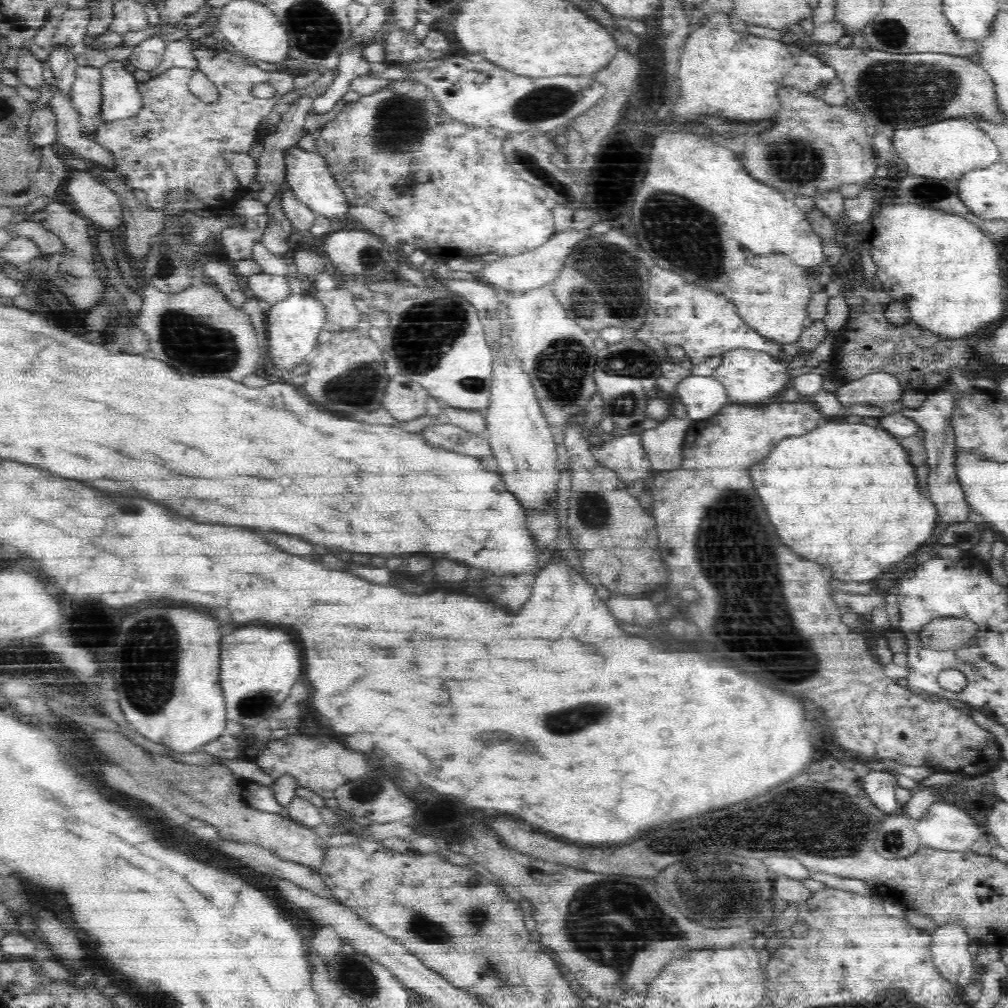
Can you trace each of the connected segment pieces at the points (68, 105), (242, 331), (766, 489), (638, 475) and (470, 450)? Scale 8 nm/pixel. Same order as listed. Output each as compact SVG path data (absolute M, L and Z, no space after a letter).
M57 88L51 98L51 105L56 113L56 141L59 147L66 148L73 154L99 160L106 168L112 169L114 159L110 151L95 140L80 135L80 117L72 104L70 96Z
M141 275L139 282L142 284L143 298L139 315L134 317L138 329L143 330L149 338L146 358L162 358L164 362L170 362L170 366L178 366L184 374L192 375L221 375L232 380L242 380L244 376L256 372L256 364L262 358L262 348L258 344L258 334L250 321L250 316L242 309L242 306L232 304L230 299L219 287L206 277L199 278L178 292L162 292L153 285L148 278Z
M830 420L824 426L812 429L808 434L804 434L804 436L795 435L794 438L784 438L782 442L778 442L774 450L764 456L764 460L760 459L750 464L748 474L750 475L752 486L758 492L760 500L762 500L762 504L764 504L768 516L770 516L770 522L774 524L774 528L776 528L776 532L778 532L779 539L783 545L786 545L798 556L817 562L826 567L826 569L830 569L832 579L865 582L876 578L878 574L882 574L890 564L894 564L894 562L902 560L904 556L908 556L916 546L924 544L928 534L932 532L934 522L937 519L934 504L930 500L926 500L918 492L918 488L916 488L913 463L912 466L908 464L908 458L911 458L911 456L906 456L906 454L908 452L899 444L898 438L880 426L869 426L862 422L851 424L846 421L835 422Z
M638 429L627 436L614 437L613 440L592 447L586 446L585 449L600 465L616 471L617 475L628 483L643 479L651 470L641 446Z
M449 421L427 425L422 430L422 437L434 447L465 455L480 457L491 454L490 444L483 434L468 432Z

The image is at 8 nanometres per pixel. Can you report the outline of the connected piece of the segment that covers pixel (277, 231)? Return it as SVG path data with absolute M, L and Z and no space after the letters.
M282 178L276 185L276 192L273 200L266 204L266 214L269 223L264 229L262 241L268 248L269 253L274 253L278 257L288 252L292 248L290 238L293 233L292 225L288 222L283 211L284 194L290 190L286 178Z

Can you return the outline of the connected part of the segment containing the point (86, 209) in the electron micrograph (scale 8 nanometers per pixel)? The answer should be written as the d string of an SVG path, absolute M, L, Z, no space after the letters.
M86 172L73 173L67 186L67 190L70 193L74 202L72 205L74 209L82 217L85 217L93 226L98 226L100 229L112 230L116 226L123 224L123 208L111 188L108 188L99 178L89 175Z

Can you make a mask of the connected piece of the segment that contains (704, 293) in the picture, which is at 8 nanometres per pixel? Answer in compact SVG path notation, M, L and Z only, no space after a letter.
M658 264L650 266L650 286L648 286L648 314L644 324L634 330L634 336L650 348L663 350L667 346L679 346L691 358L695 369L703 360L702 356L720 356L732 349L759 350L782 360L809 359L810 350L799 340L778 342L762 336L755 328L738 316L734 302L706 286L686 282L680 274L664 270Z

